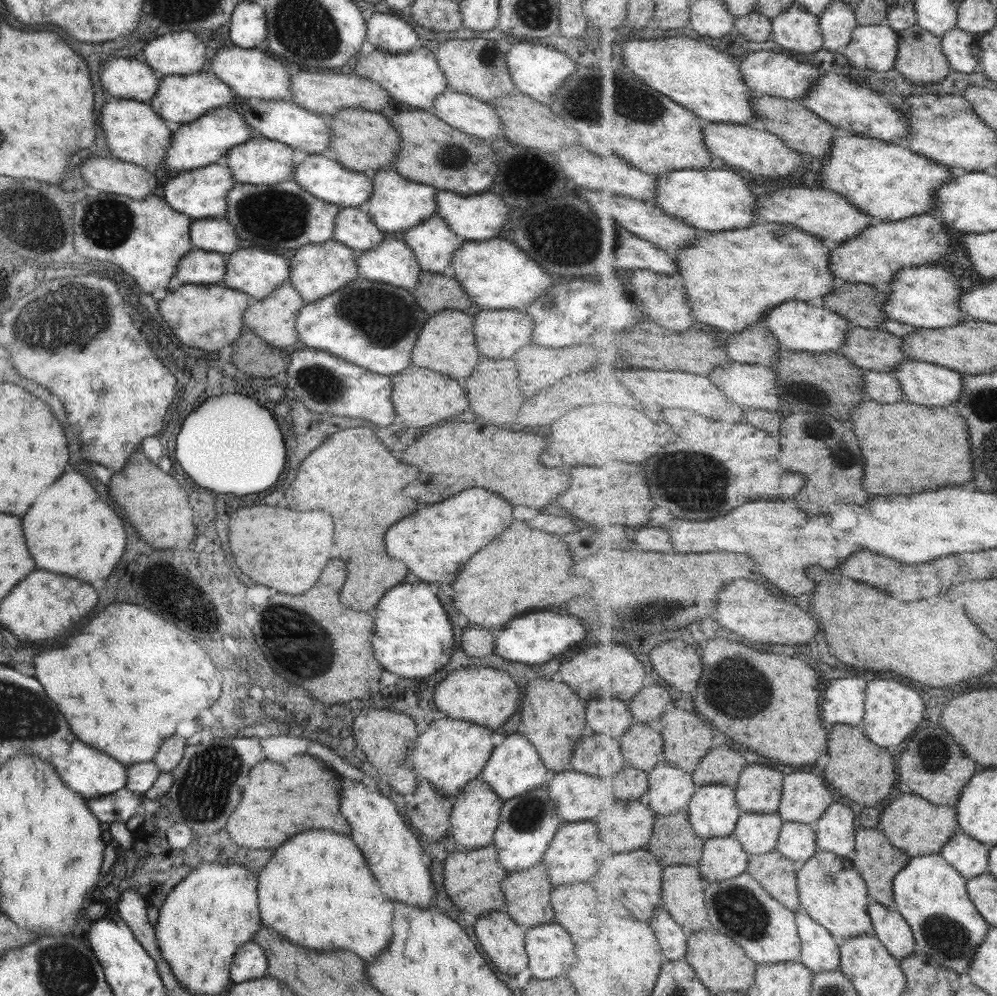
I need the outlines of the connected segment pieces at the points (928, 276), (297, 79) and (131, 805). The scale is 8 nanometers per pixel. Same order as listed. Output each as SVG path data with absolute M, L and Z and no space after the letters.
M941 264L905 268L898 272L892 282L891 293L884 304L884 311L891 320L896 320L917 328L945 328L955 326L968 318L960 307L964 289L957 278L947 272Z
M321 70L317 74L291 74L290 79L290 96L288 96L288 100L291 100L291 102L304 108L306 111L326 118L335 116L344 108L378 113L383 108L387 108L387 106L397 107L390 94L376 82L349 72L346 74L328 72L325 74Z
M123 787L105 796L87 799L85 806L99 822L109 824L110 822L127 822L127 819L139 810L138 806L141 802L145 802L143 797Z

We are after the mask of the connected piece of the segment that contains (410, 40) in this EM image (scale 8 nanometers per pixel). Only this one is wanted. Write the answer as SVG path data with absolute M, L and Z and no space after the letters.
M373 14L367 20L365 40L373 45L374 50L395 54L418 47L421 38L419 32L403 20L389 14Z

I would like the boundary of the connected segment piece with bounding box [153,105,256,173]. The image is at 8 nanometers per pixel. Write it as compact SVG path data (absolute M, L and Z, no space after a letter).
M223 105L212 108L197 120L181 124L172 133L171 145L167 149L163 162L159 166L155 166L153 172L156 173L157 169L161 172L167 170L190 171L208 164L221 163L232 146L244 144L248 138L253 136L256 136L255 131L247 126L247 123L241 117L241 113L236 111L233 106Z

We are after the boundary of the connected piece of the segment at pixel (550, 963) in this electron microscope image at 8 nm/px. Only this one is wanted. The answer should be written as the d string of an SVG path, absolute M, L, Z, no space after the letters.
M559 924L533 926L525 934L525 952L533 978L547 980L565 972L575 956L569 934Z

